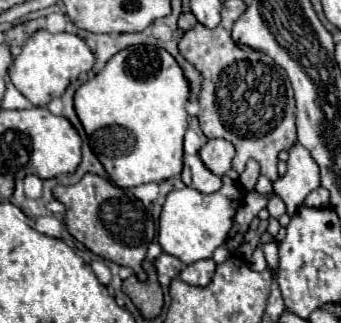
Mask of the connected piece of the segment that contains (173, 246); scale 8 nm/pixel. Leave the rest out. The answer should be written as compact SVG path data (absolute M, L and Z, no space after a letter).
M223 177L223 187L217 193L203 195L191 187L181 191L173 189L163 205L161 219L159 219L159 243L161 247L177 257L183 265L191 265L195 261L207 259L213 251L223 245L227 231L231 229L233 215L243 201L243 189L231 177Z

